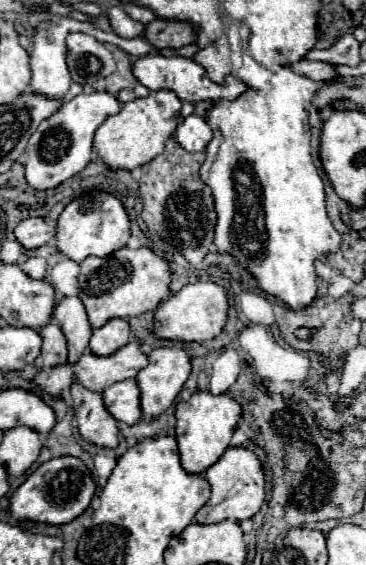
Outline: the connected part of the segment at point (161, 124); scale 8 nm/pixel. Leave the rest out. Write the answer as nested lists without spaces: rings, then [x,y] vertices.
[[[171,90],[151,92],[147,98],[135,98],[121,106],[119,114],[109,116],[95,132],[93,150],[111,170],[133,170],[151,162],[163,152],[165,142],[177,128],[177,116],[181,112],[181,100]]]

